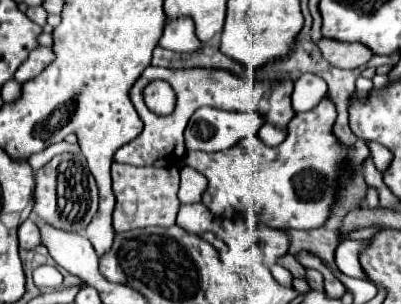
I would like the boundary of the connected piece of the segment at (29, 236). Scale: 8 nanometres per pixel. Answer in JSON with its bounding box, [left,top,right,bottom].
[18,219,40,249]

